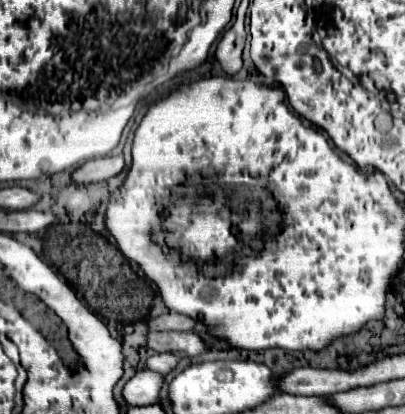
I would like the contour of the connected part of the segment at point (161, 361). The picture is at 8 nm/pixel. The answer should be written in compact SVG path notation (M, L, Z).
M162 352L162 354L154 354L148 358L146 362L146 368L150 370L156 370L156 372L162 372L162 374L170 374L176 366L178 366L178 356L176 354L170 354L170 352Z

